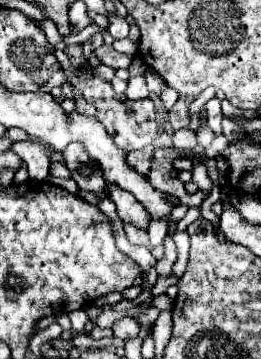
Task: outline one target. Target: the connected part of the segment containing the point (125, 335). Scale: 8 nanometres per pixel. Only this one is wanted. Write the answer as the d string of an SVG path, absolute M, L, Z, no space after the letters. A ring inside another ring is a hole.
M122 318L122 320L114 322L112 330L114 330L114 336L116 336L116 338L128 340L128 338L136 338L136 336L138 336L140 324L138 324L134 318Z

